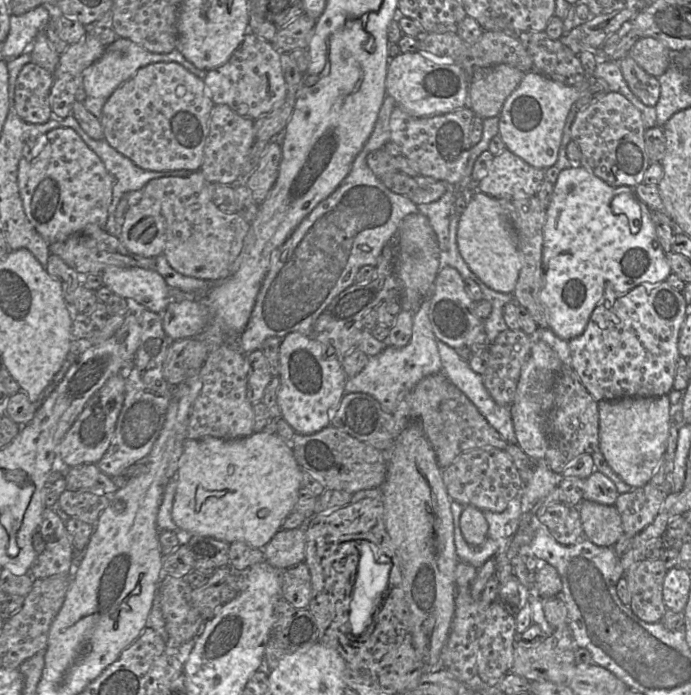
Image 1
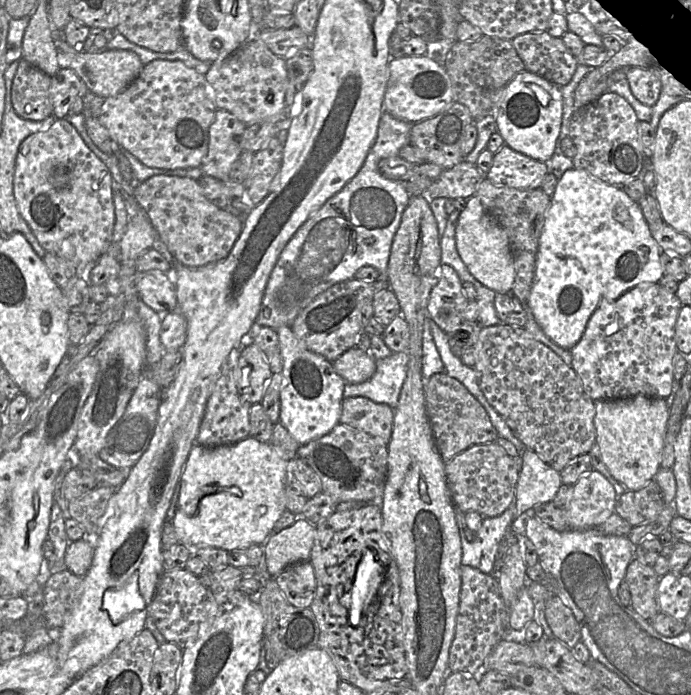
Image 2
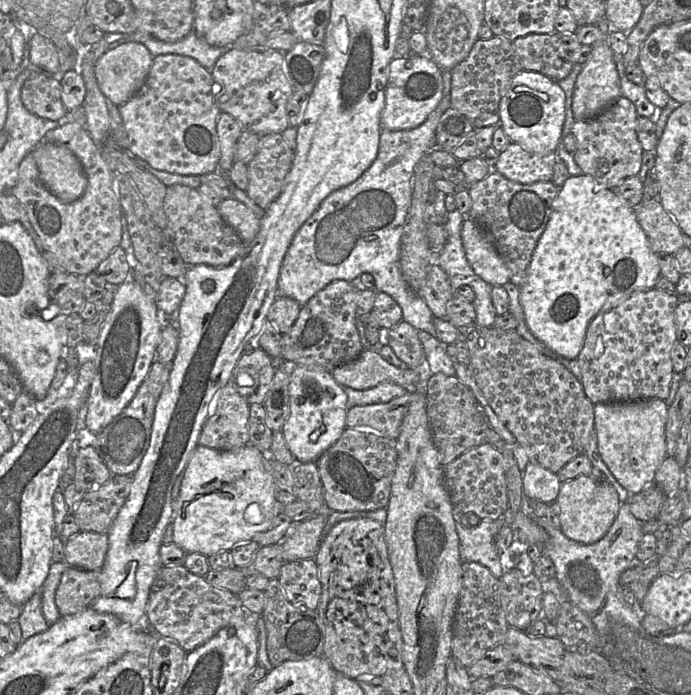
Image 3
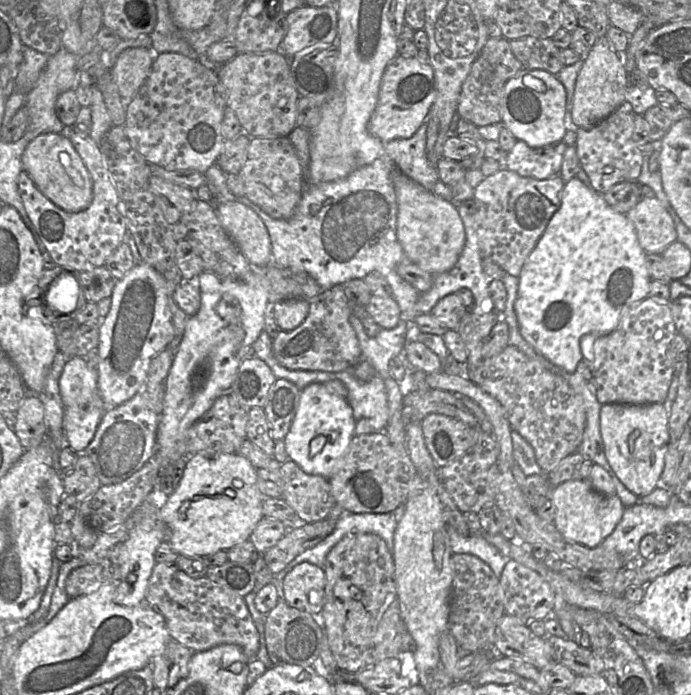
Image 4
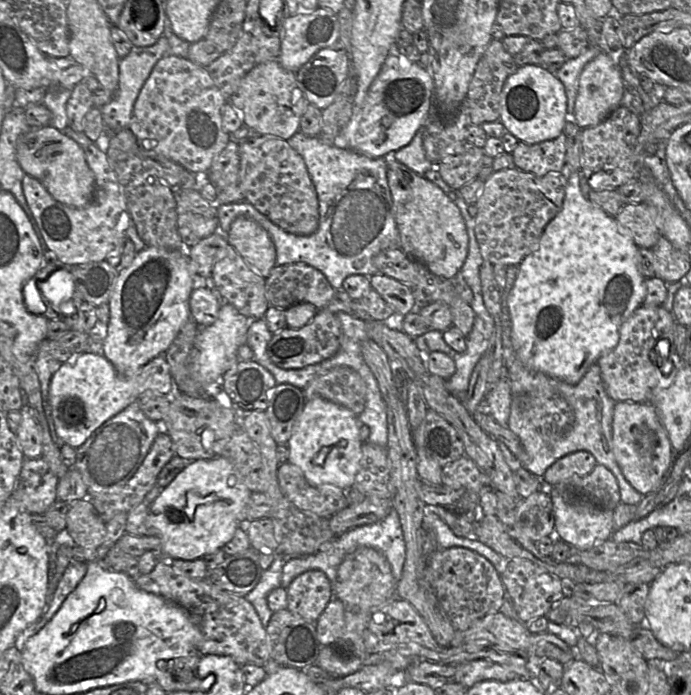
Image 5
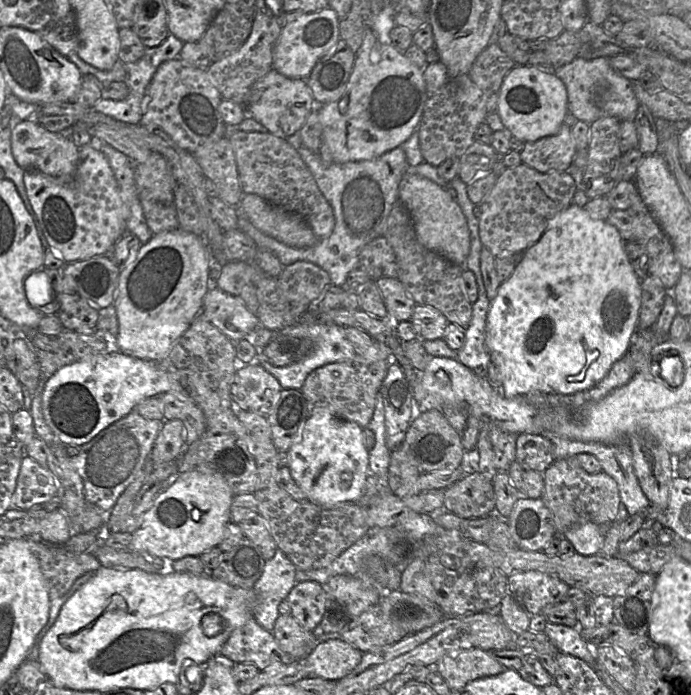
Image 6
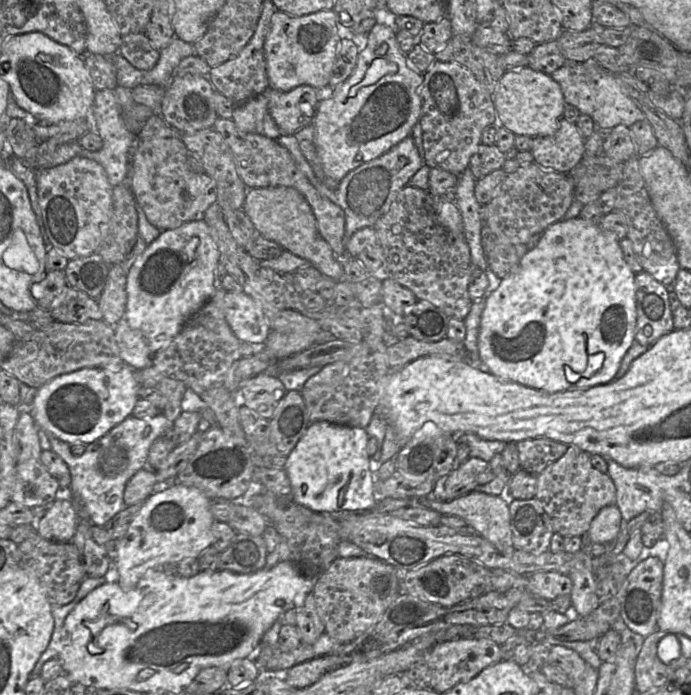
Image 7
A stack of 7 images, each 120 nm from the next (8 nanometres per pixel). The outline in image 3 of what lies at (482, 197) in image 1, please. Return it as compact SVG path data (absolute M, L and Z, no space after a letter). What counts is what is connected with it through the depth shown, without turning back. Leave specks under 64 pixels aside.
M469 216L462 224L461 238L466 258L478 276L492 286L510 281L510 271L491 238Z

